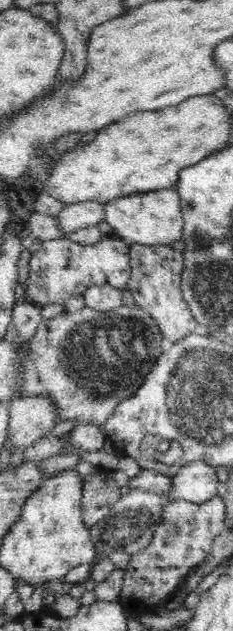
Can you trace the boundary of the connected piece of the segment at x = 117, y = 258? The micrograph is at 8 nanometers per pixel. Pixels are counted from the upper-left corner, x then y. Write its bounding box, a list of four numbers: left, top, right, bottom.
[19,235,131,308]

